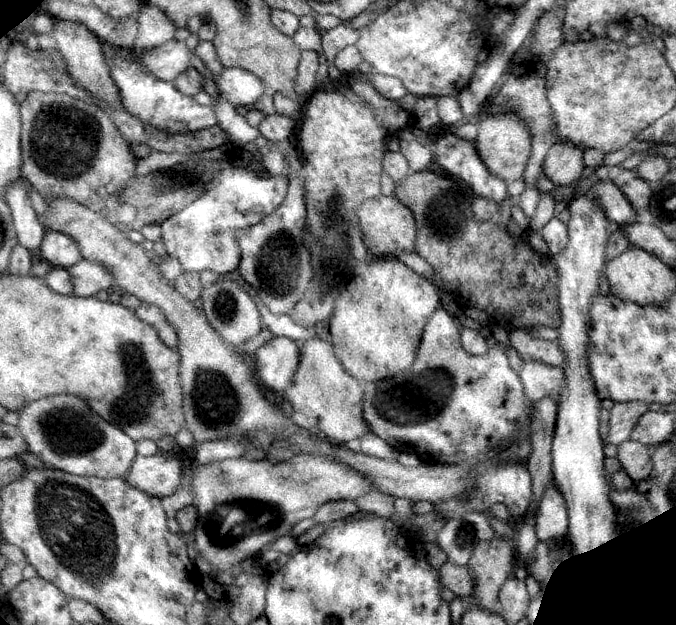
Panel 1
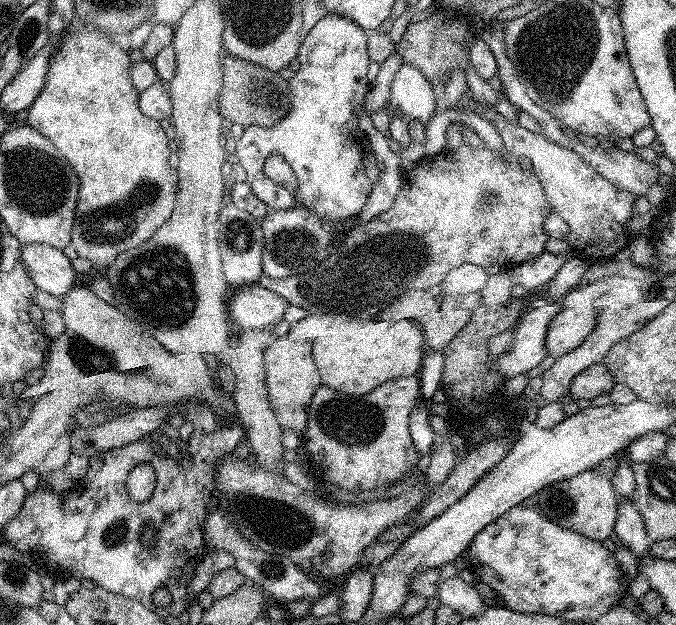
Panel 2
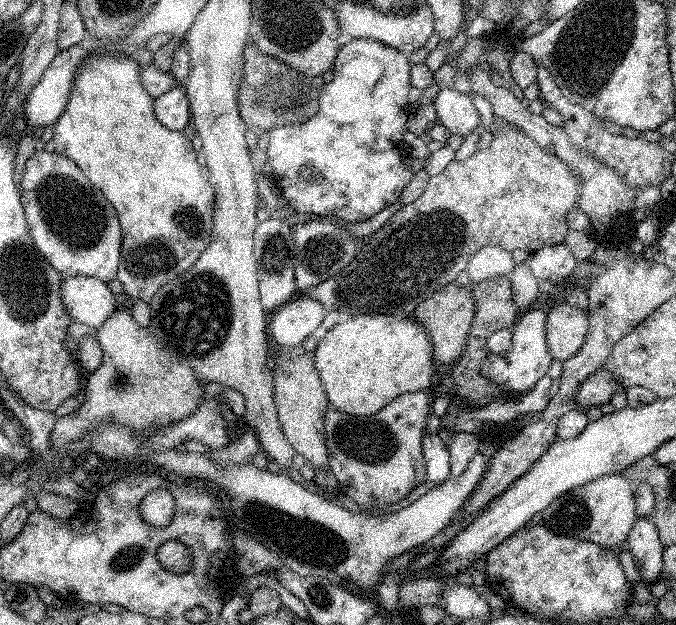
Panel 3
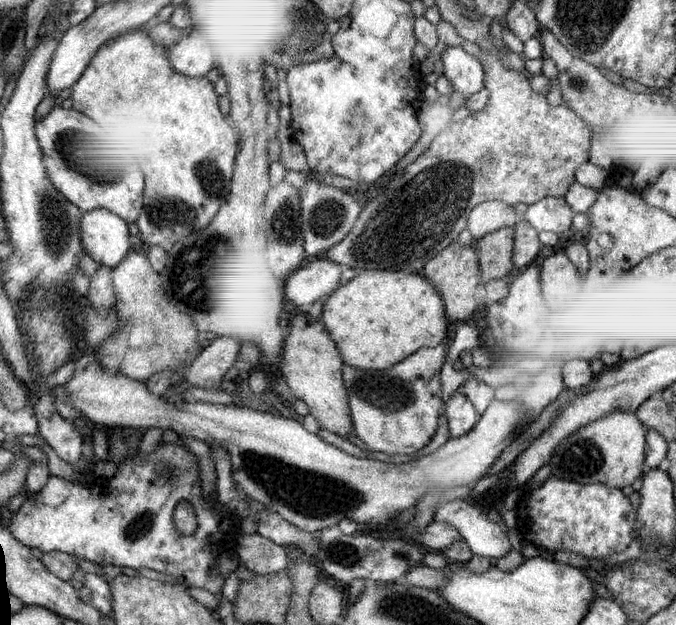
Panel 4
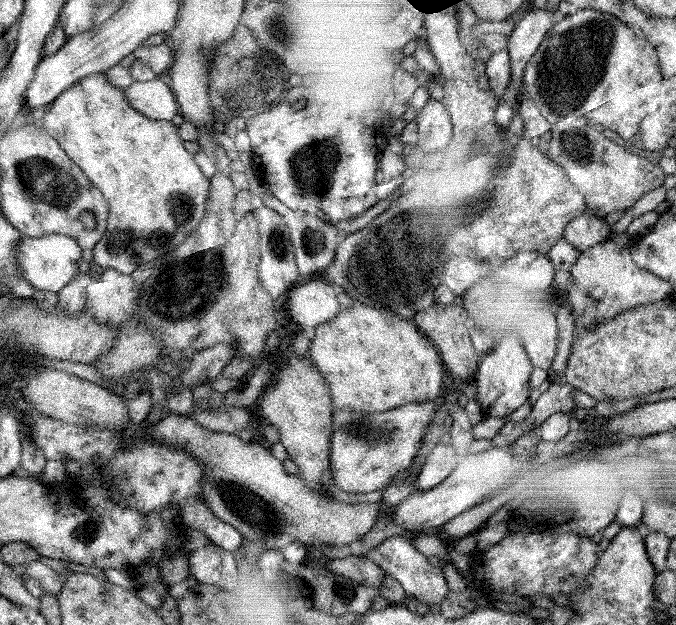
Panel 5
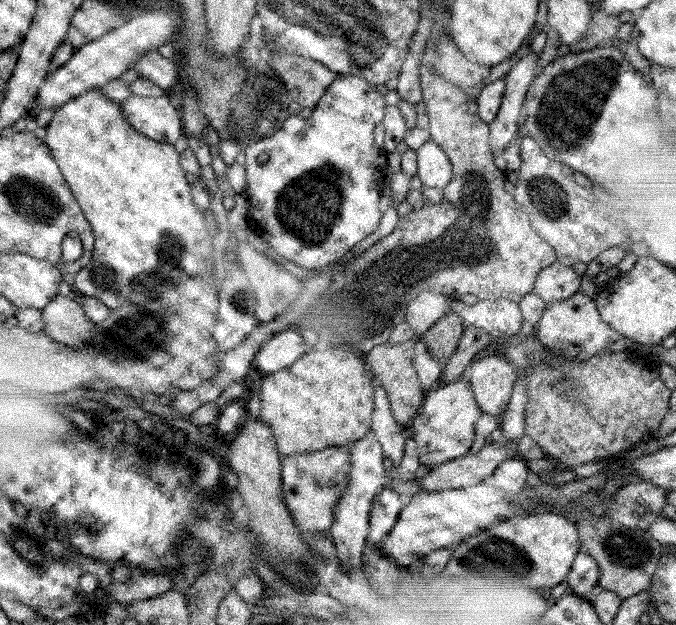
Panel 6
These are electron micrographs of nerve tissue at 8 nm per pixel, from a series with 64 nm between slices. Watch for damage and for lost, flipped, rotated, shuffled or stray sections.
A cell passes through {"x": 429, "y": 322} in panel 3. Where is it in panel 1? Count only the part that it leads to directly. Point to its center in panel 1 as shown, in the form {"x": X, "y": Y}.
{"x": 387, "y": 226}

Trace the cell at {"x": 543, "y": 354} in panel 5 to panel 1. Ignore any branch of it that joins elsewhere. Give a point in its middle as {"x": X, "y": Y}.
{"x": 503, "y": 141}

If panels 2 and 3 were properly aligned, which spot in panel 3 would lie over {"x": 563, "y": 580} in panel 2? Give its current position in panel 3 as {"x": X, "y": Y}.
{"x": 575, "y": 590}

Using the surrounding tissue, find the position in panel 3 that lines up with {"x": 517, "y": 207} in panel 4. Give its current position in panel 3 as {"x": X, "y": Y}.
{"x": 514, "y": 255}

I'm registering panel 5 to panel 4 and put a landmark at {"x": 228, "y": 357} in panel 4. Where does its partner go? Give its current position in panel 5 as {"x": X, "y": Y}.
{"x": 205, "y": 375}

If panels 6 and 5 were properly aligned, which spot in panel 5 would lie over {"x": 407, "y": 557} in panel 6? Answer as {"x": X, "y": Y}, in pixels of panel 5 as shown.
{"x": 445, "y": 517}

